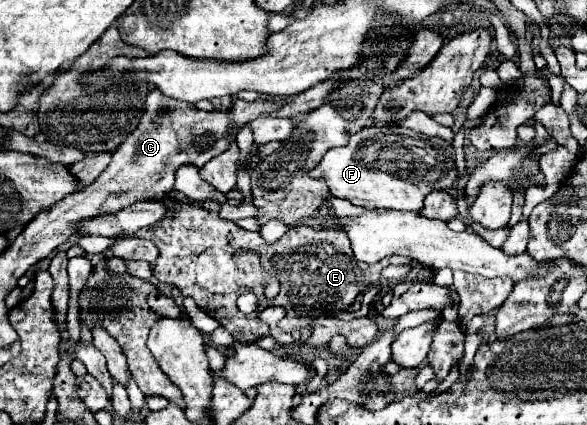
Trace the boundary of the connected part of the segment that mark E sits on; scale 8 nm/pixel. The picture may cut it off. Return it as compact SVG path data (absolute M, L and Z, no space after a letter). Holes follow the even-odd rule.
M163 198L163 202L167 204L167 216L159 224L135 234L135 238L151 240L159 250L158 258L150 264L153 275L160 282L177 286L183 296L191 296L197 306L229 330L237 342L257 342L269 336L269 328L259 322L257 312L243 314L237 308L235 302L245 290L251 290L259 298L261 308L283 306L287 310L287 316L279 322L281 330L293 332L313 326L315 334L305 342L309 346L325 346L335 334L343 334L349 346L363 348L379 336L379 328L369 316L357 318L355 322L329 316L331 312L349 312L359 292L379 282L381 270L389 266L389 258L373 266L357 262L347 234L341 228L315 230L297 226L287 230L275 244L267 244L259 232L241 230L235 222L221 220L219 214L207 212L199 204L183 204L171 198ZM205 252L207 264L203 260ZM273 276L279 278L281 292L275 300L265 302L263 288Z

